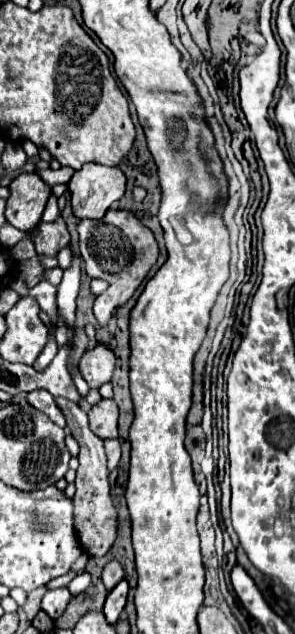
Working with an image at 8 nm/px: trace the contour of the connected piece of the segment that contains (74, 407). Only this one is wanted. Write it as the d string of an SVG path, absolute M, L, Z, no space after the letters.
M56 398L60 410L66 416L68 428L72 430L72 436L80 444L80 466L76 470L76 494L72 498L74 504L74 530L78 536L80 550L86 558L102 558L106 552L112 548L118 532L118 512L110 494L110 484L108 484L108 470L106 470L106 454L104 454L104 442L92 434L88 426L88 414L72 400L68 398Z

